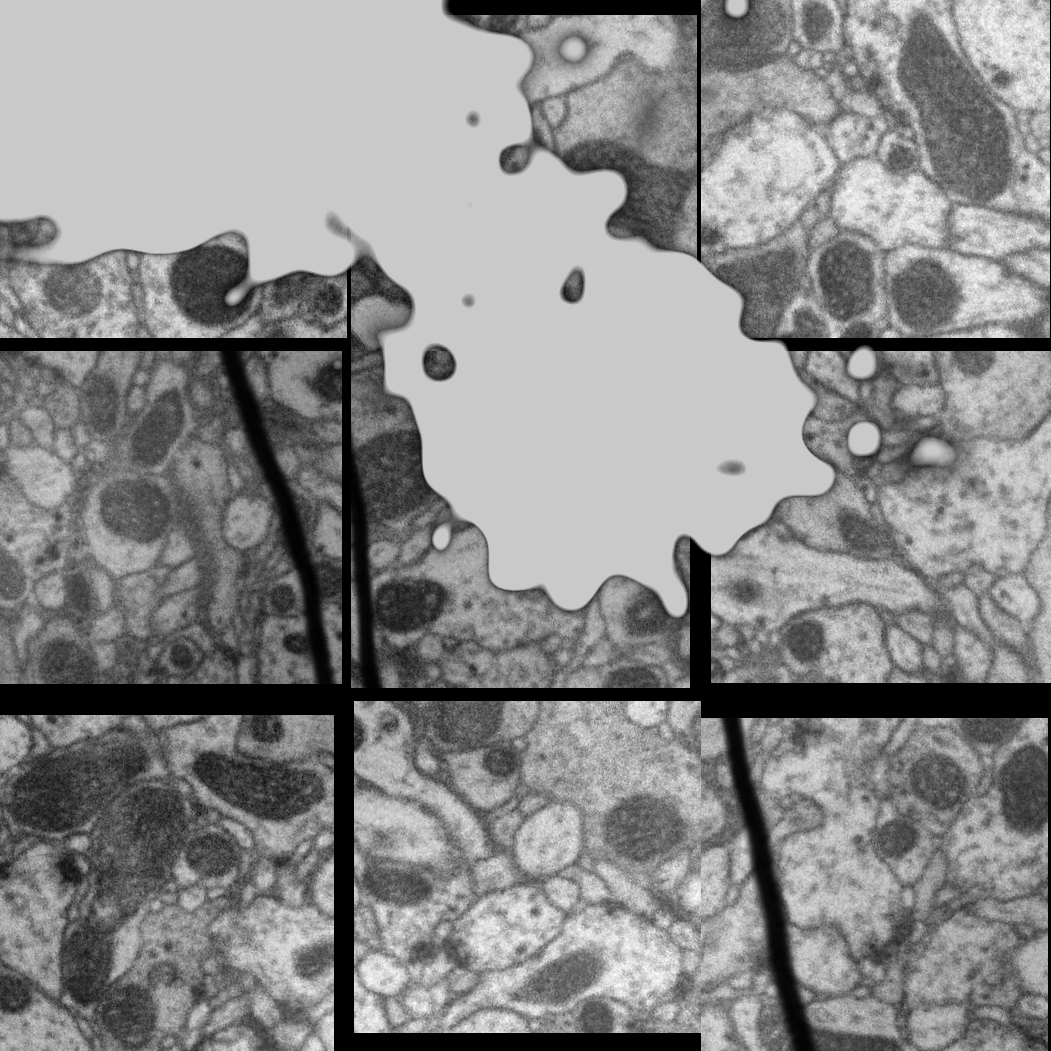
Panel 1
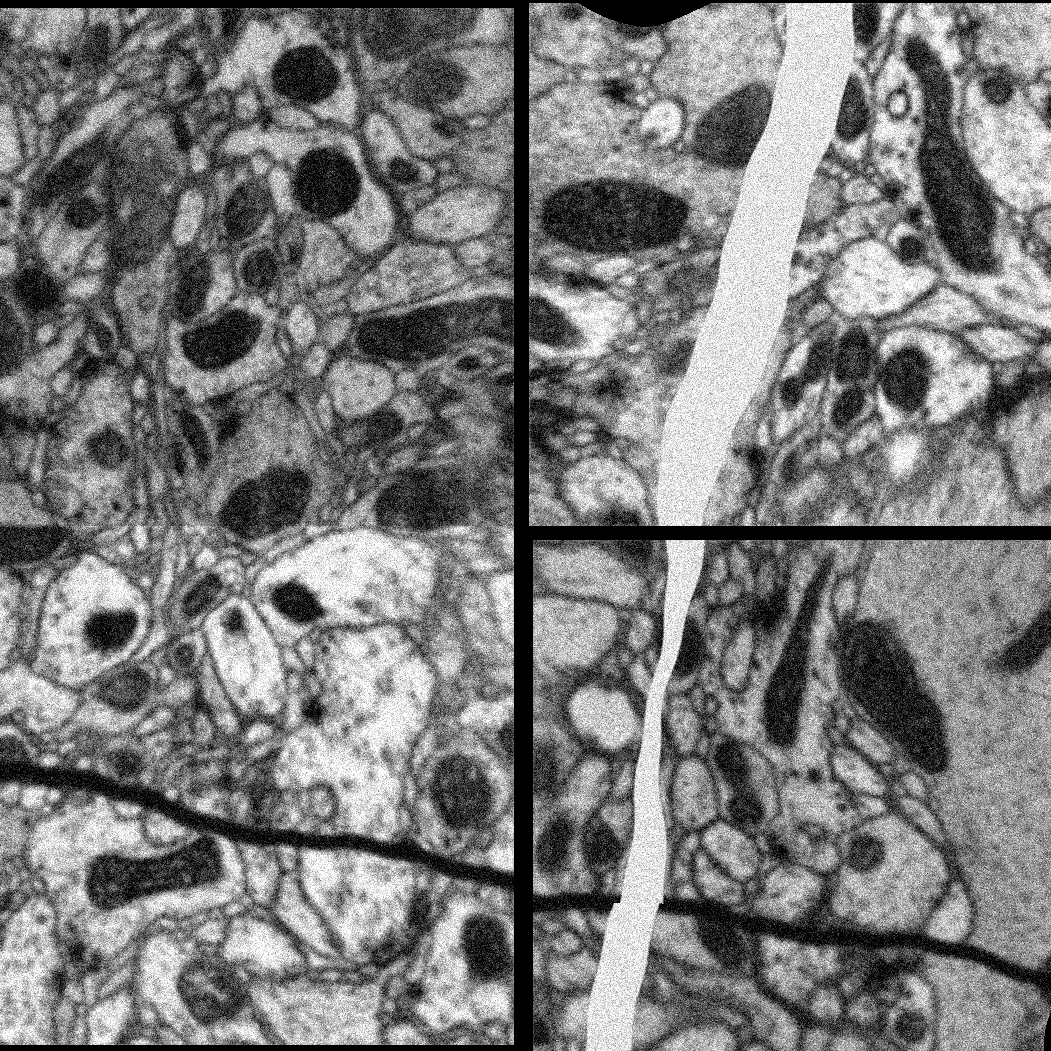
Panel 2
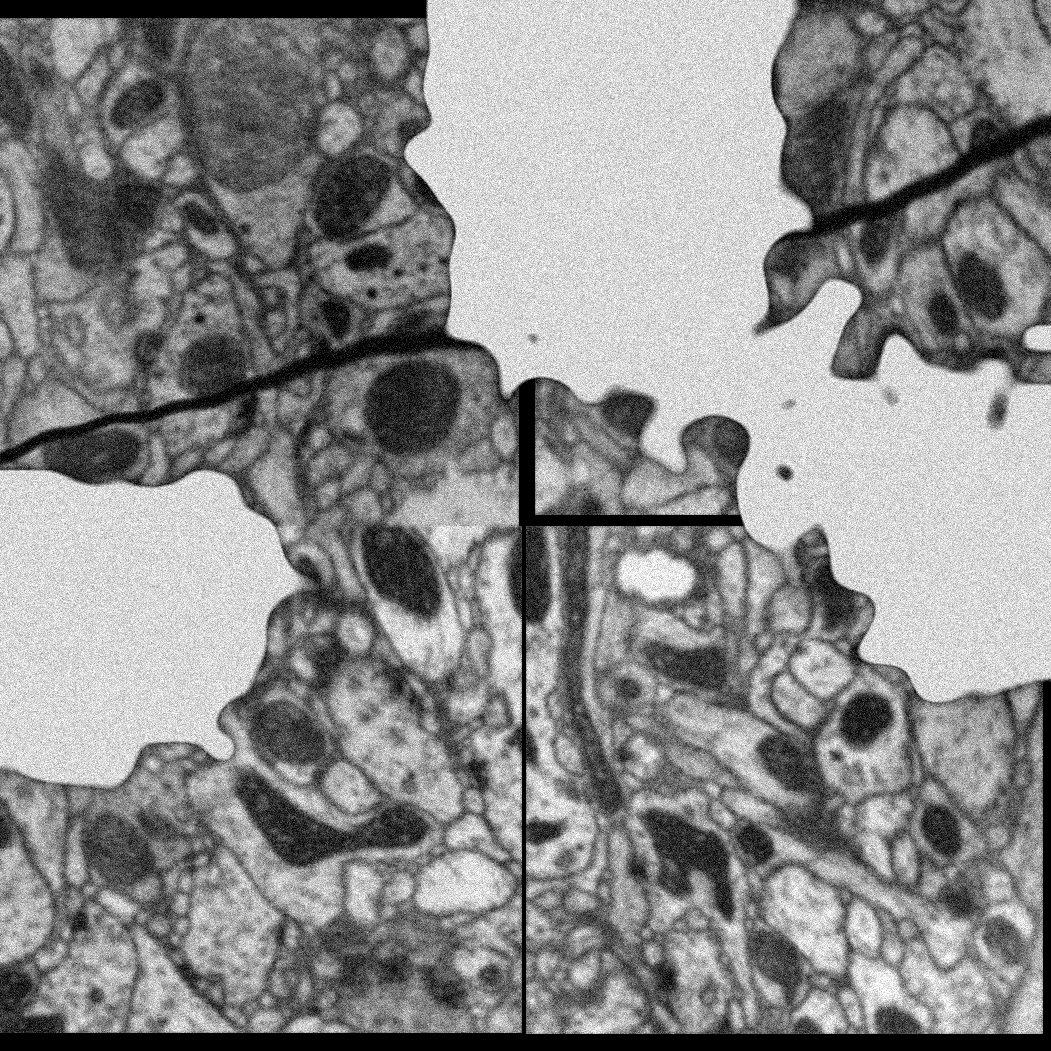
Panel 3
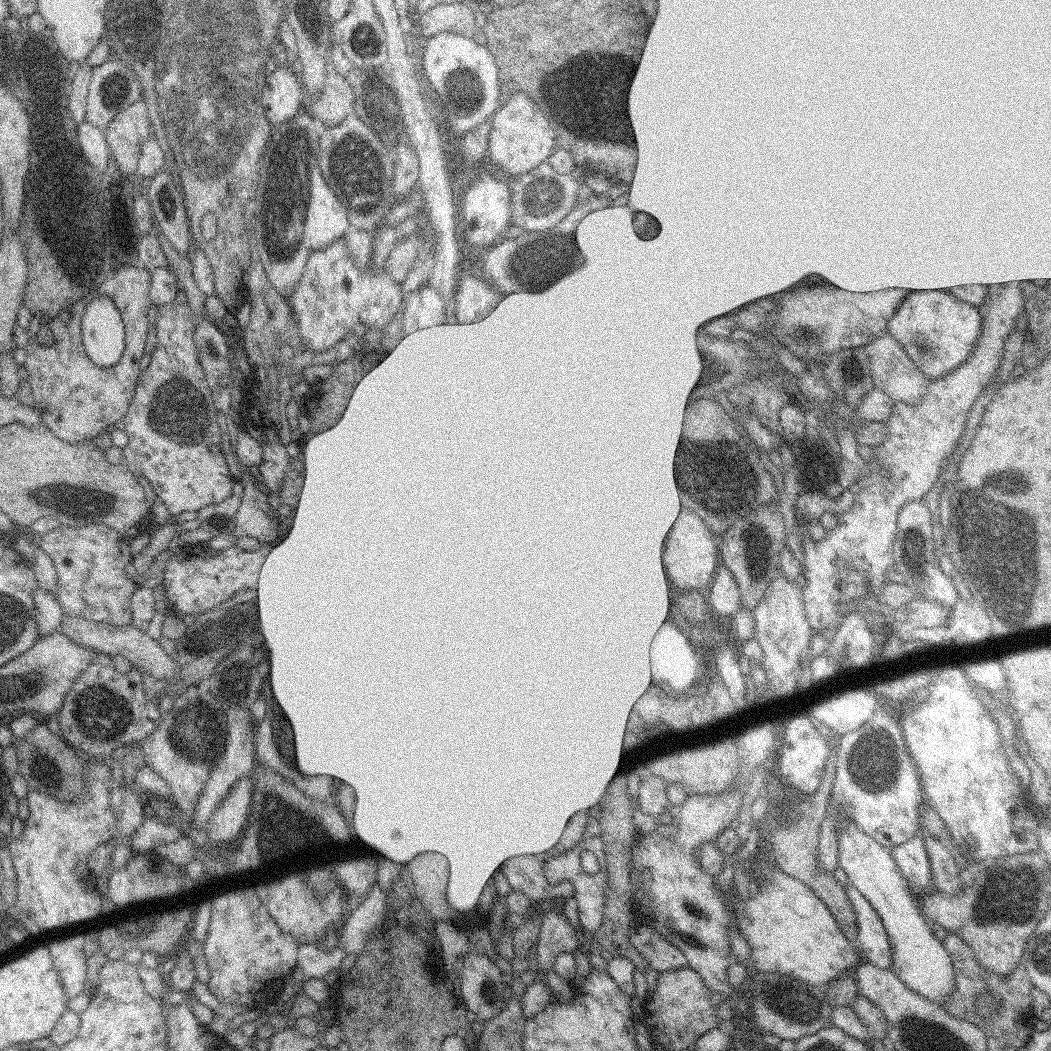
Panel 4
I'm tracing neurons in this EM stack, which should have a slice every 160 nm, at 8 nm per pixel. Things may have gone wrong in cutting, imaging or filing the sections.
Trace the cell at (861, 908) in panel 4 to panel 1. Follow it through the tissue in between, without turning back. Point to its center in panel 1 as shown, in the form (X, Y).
(907, 653)

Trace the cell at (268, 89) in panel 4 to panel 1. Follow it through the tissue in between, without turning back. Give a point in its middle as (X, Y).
(248, 518)

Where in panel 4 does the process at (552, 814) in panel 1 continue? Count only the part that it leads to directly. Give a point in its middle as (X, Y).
(522, 138)

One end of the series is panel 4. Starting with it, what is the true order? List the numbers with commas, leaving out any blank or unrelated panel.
4, 3, 2, 1

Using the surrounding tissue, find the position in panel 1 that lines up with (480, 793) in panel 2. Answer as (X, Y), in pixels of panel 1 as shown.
(970, 775)

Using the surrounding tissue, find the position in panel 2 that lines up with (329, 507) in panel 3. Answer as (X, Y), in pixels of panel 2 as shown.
(200, 584)

